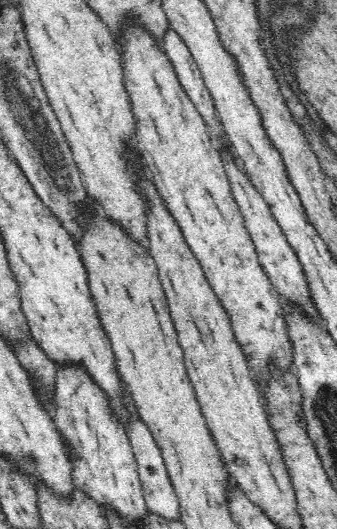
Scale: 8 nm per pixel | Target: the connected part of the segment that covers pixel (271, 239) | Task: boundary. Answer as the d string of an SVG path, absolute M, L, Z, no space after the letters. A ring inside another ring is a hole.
M218 144L217 151L223 161L229 184L231 185L231 192L241 215L243 215L243 222L253 245L255 245L256 254L259 258L259 263L263 270L267 273L269 280L272 282L276 292L282 297L282 301L292 302L298 304L308 316L320 320L319 311L316 310L314 300L311 298L309 284L307 277L303 273L303 265L301 265L297 254L293 251L291 245L287 241L285 234L279 227L278 221L274 219L271 209L267 201L262 197L256 186L250 181L239 161L235 161L233 155L233 148L228 144Z

